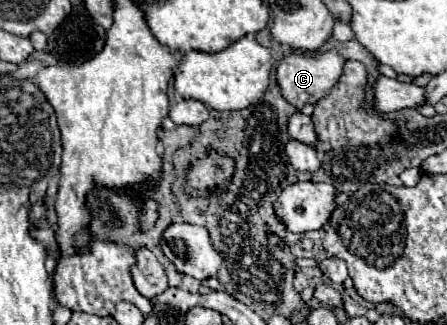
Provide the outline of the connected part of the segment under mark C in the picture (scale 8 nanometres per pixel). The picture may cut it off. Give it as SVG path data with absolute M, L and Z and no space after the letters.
M330 49L326 53L292 53L284 57L276 69L276 79L282 97L296 109L302 109L306 103L316 105L338 83L338 77L342 77L344 63L346 59L336 49Z

